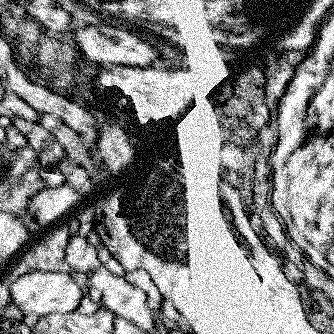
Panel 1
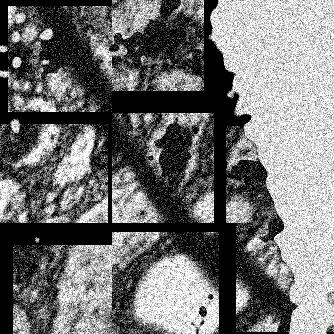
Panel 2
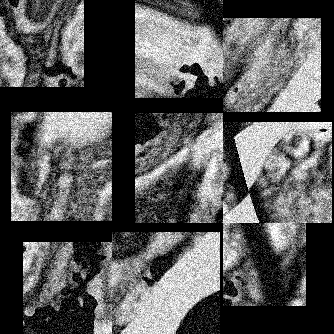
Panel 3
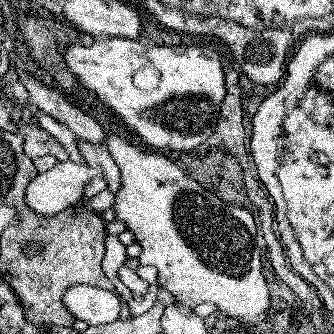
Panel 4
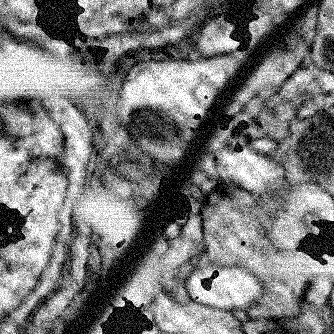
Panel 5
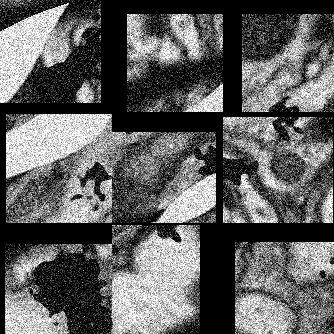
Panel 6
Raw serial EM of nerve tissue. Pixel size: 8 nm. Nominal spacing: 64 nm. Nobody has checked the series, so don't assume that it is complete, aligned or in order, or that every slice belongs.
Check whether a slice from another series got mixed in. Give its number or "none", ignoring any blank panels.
2

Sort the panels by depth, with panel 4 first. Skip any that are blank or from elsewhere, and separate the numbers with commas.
4, 5, 1, 6, 3

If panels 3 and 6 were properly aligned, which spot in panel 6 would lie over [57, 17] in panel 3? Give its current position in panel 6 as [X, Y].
[312, 184]

